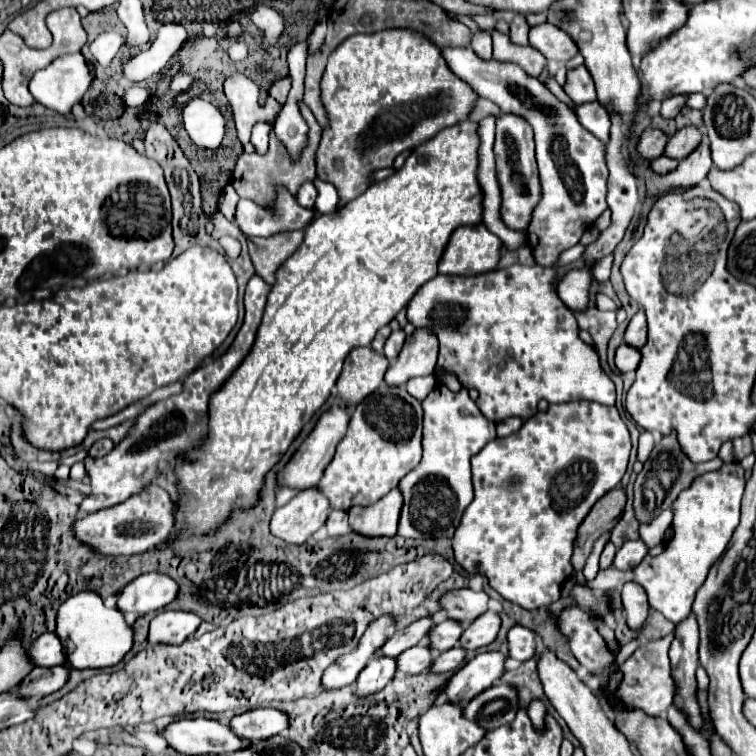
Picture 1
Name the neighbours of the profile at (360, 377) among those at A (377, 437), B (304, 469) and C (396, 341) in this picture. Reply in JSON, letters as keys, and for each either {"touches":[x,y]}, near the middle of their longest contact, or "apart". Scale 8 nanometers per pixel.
{"A":{"touches":[368,395]},"B":{"touches":[342,405]},"C":{"touches":[386,358]}}

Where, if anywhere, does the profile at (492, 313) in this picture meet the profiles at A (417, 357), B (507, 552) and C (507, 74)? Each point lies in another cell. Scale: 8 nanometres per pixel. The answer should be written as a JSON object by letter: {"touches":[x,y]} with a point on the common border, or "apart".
{"A":{"touches":[438,342]},"B":{"touches":[583,399]},"C":{"touches":[544,266]}}

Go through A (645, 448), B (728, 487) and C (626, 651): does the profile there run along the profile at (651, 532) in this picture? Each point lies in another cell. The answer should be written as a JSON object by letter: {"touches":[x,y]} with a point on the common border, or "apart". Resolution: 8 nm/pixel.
{"A":"apart","B":{"touches":[672,516]},"C":"apart"}

